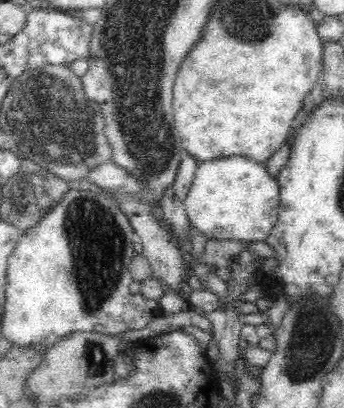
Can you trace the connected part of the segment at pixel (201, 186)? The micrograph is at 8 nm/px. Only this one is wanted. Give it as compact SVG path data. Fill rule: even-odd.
M241 155L221 157L200 162L182 204L191 224L207 238L265 241L277 223L280 187L263 163Z

